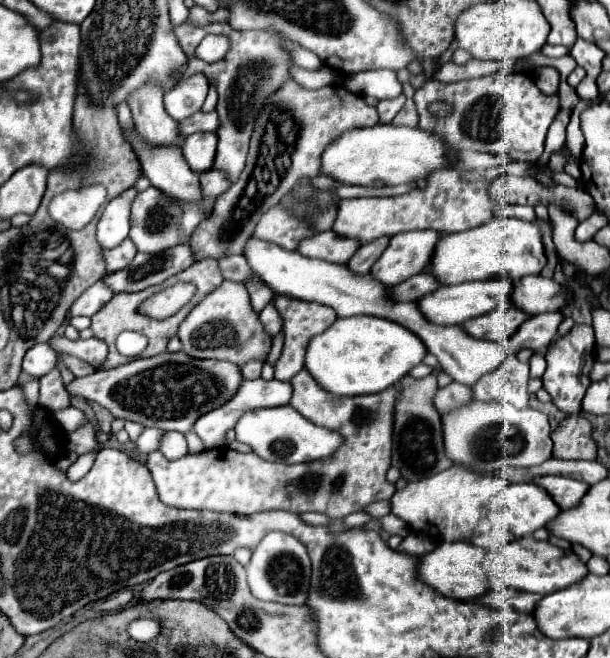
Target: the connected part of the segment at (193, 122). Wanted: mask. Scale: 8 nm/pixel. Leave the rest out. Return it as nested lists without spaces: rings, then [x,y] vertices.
[[[198,111],[198,113],[194,113],[192,117],[188,117],[180,123],[180,133],[184,137],[188,137],[192,133],[198,133],[198,131],[216,133],[218,131],[218,113],[216,111],[210,111],[210,113]]]

